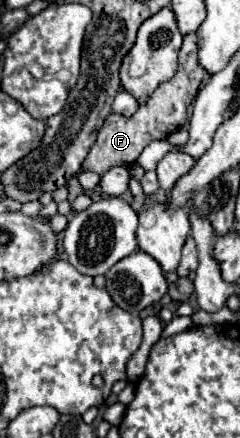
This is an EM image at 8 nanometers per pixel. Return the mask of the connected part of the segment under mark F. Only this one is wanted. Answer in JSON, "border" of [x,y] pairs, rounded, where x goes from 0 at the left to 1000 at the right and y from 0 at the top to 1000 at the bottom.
{"border":[[[779,78],[763,87],[763,105],[746,114],[746,155],[729,164],[729,174],[696,187],[679,187],[604,237],[588,237],[571,247],[571,256],[554,265],[488,265],[488,260],[454,260],[438,274],[438,288],[413,297],[413,311],[363,356],[363,365],[346,370],[338,388],[313,397],[329,402],[354,388],[429,397],[471,379],[521,379],[538,384],[546,374],[571,370],[579,352],[596,347],[596,338],[629,324],[629,320],[671,320],[696,315],[704,306],[721,306],[729,297],[746,297],[788,265],[788,247],[846,192],[846,183],[863,178],[863,169],[846,164],[846,155],[829,151],[821,137],[821,82],[813,78]]]}

